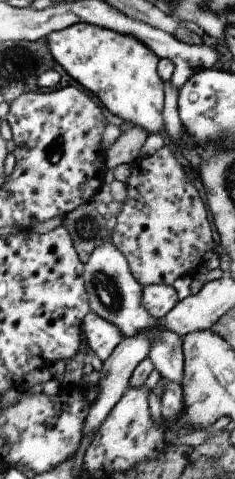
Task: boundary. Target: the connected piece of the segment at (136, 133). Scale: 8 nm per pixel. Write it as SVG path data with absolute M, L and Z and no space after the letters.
M125 125L117 140L107 150L105 149L107 173L109 174L112 168L119 164L125 163L128 165L131 160L135 160L139 156L139 148L143 145L145 138L147 138L147 135L141 128Z

